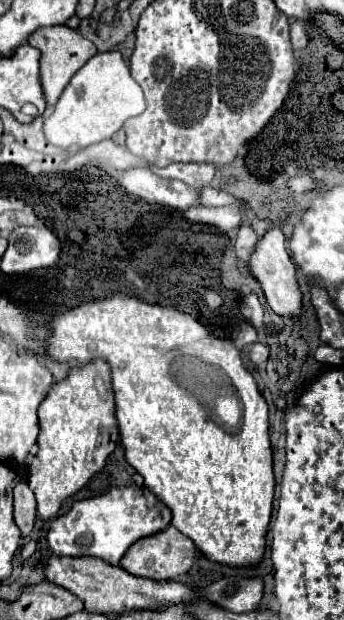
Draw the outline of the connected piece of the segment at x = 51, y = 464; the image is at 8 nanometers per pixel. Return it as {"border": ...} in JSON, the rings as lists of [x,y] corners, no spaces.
{"border":[[[93,359],[83,367],[73,367],[63,381],[53,383],[39,405],[39,451],[27,473],[27,485],[37,499],[37,515],[41,519],[55,517],[61,501],[77,493],[91,475],[101,471],[118,440],[109,363]]]}

